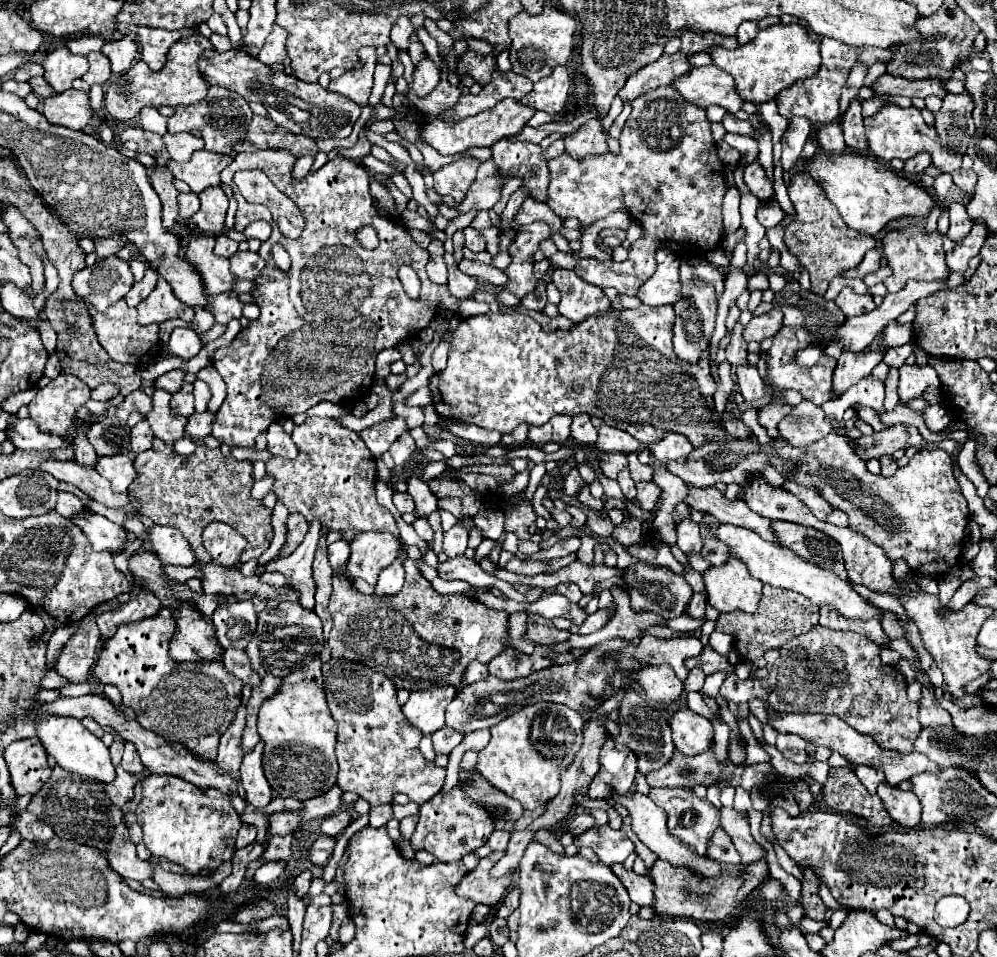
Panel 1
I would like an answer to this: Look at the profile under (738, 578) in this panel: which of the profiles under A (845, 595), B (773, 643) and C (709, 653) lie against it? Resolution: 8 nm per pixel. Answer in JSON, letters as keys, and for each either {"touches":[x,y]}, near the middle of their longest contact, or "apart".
{"A":{"touches":[747,568]},"B":{"touches":[742,609]},"C":"apart"}

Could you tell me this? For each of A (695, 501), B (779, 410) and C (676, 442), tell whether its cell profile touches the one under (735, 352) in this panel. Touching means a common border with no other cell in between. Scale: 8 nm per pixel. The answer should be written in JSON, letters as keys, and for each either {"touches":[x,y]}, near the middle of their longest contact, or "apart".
{"A":"apart","B":"apart","C":"apart"}

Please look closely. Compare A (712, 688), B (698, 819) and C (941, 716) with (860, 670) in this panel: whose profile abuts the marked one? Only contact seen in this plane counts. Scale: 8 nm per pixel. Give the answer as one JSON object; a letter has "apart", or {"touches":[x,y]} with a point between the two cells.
{"A":{"touches":[722,684]},"B":"apart","C":{"touches":[918,716]}}

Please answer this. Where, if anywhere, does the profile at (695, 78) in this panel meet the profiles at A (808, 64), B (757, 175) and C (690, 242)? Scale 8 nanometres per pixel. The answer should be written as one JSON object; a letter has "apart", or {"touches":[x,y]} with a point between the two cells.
{"A":{"touches":[732,81]},"B":"apart","C":{"touches":[684,99]}}

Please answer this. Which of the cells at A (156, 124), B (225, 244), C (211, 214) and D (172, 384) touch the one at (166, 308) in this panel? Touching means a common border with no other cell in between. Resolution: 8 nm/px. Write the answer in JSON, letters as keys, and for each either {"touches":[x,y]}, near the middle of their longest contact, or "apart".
{"A":"apart","B":"apart","C":"apart","D":"apart"}

